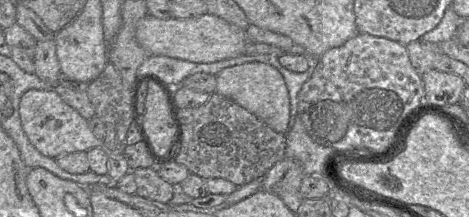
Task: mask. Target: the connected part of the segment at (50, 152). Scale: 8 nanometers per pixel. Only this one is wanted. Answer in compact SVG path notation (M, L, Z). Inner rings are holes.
M53 89L26 91L19 103L19 116L22 129L29 141L41 154L47 157L56 159L72 152L87 152L92 148L102 148L108 156L108 175L113 182L117 182L130 171L124 156L108 149L103 140L95 137L89 127L88 120L65 103Z

